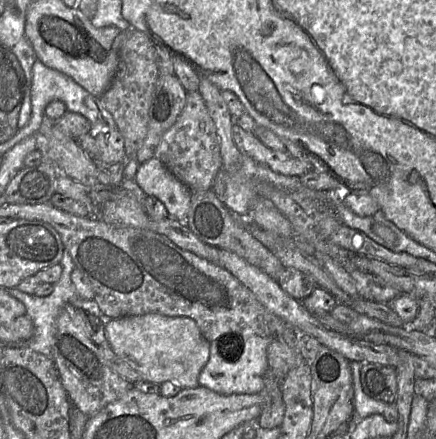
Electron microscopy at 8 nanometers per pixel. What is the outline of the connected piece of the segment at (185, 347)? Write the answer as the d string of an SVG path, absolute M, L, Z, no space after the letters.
M158 313L105 319L107 342L116 355L137 371L145 382L174 382L181 388L196 388L199 375L210 356L207 341L196 323L188 317L170 317Z

